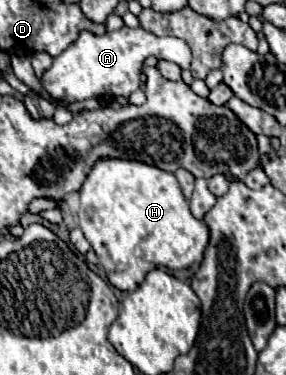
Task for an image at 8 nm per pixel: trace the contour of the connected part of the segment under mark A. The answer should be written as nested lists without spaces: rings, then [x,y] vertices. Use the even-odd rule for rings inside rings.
[[[120,28],[116,32],[106,32],[94,36],[82,32],[78,40],[54,58],[46,74],[40,76],[40,84],[52,98],[66,98],[70,102],[102,98],[106,96],[130,96],[140,88],[140,70],[146,58],[164,58],[176,62],[180,68],[190,66],[190,48],[186,42],[174,36],[156,36],[142,28]]]

